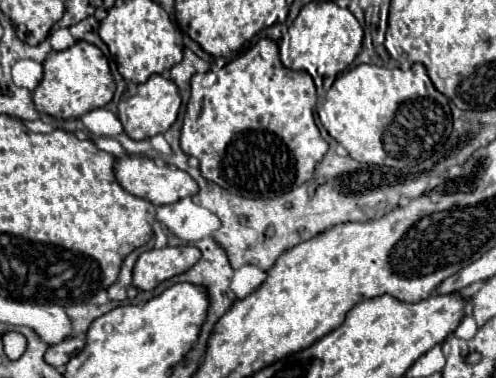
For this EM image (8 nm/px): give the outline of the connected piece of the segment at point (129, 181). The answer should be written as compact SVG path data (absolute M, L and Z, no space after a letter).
M126 155L126 157L118 157L116 165L114 165L114 173L118 183L132 195L142 197L154 205L166 205L166 203L174 203L182 197L192 197L198 191L196 181L182 169L176 167L158 167L150 157L144 155Z

